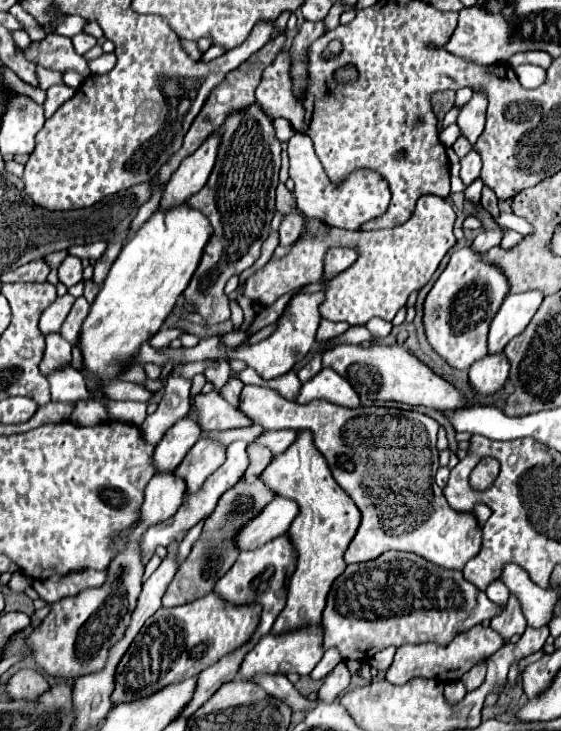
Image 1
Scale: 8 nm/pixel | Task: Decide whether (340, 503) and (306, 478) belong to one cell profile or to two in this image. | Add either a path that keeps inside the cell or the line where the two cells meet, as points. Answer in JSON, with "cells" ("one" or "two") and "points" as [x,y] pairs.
{"cells":"one","points":[[317,498]]}

